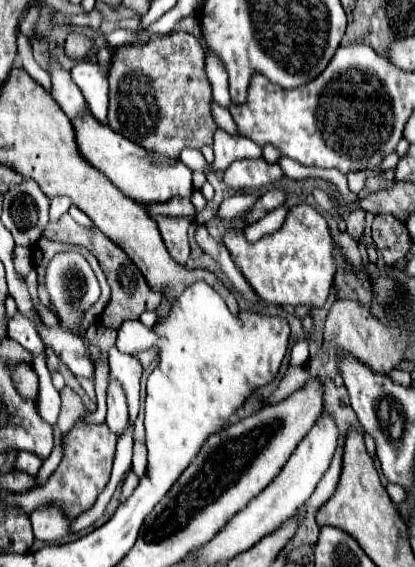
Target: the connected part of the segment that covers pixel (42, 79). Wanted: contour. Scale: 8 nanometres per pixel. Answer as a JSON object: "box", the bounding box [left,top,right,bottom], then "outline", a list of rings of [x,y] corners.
{"box":[17,31,51,93],"outline":[[[19,31],[17,35],[18,53],[21,59],[23,68],[27,73],[42,85],[49,93],[51,92],[51,79],[46,70],[42,69],[36,63],[31,45],[28,39]]]}

